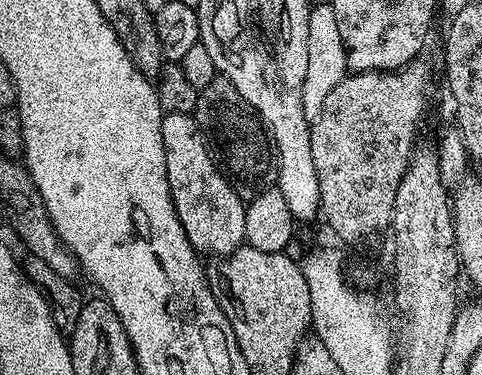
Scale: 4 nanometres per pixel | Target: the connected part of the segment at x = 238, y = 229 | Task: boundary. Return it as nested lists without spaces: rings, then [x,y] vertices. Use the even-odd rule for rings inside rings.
[[[164,113],[162,142],[166,150],[166,178],[170,182],[170,194],[176,207],[176,217],[178,222],[182,222],[182,230],[186,230],[186,238],[190,242],[190,246],[197,254],[203,254],[205,257],[208,255],[226,258],[235,248],[241,247],[245,243],[244,209],[246,204],[241,193],[233,188],[219,163],[214,159],[214,153],[205,133],[201,132],[200,125],[196,123],[195,115]]]

